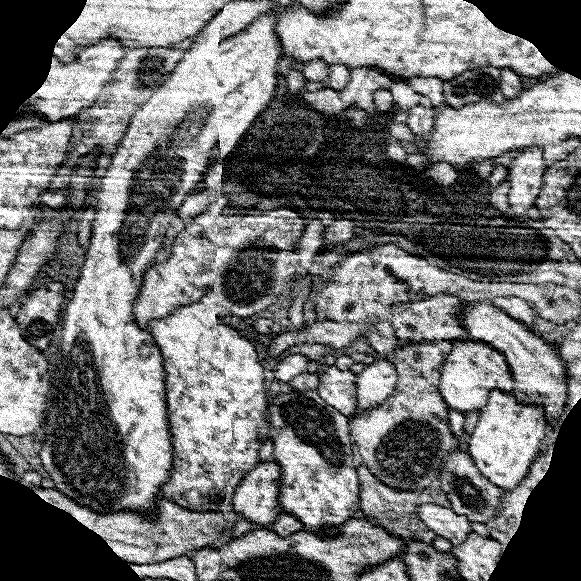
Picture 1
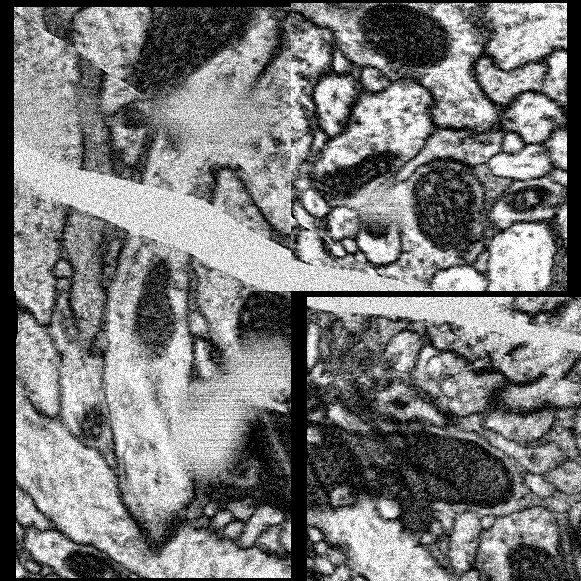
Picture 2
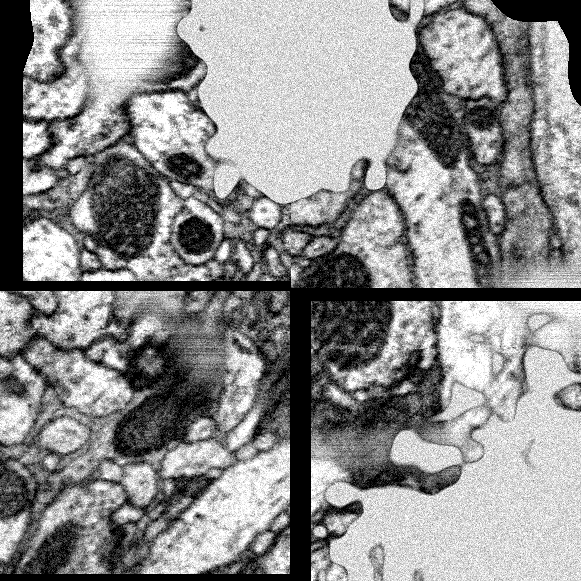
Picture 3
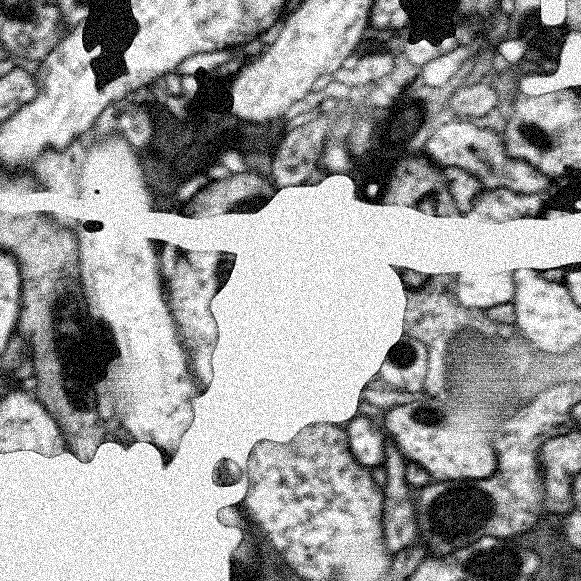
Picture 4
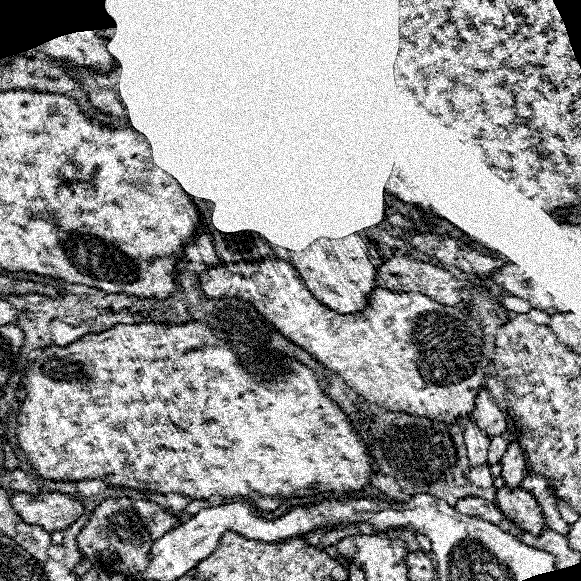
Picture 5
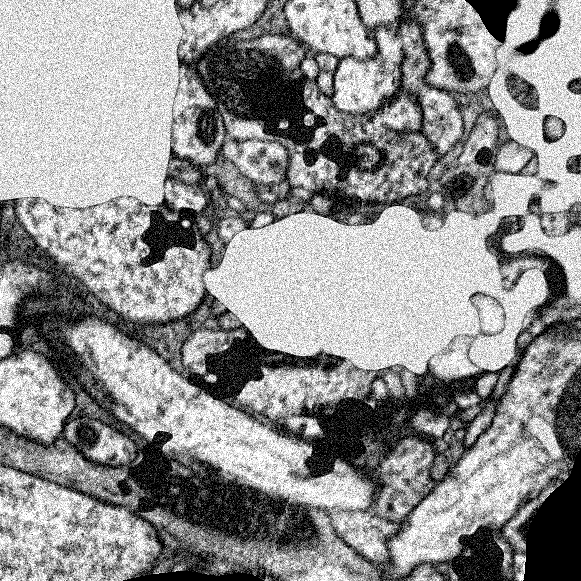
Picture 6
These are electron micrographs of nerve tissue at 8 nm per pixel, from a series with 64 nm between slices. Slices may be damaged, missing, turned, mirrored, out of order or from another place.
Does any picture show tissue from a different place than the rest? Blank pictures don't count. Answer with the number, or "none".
5

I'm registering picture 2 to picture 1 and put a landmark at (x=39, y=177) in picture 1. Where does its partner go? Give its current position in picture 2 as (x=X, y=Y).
(x=49, y=280)

